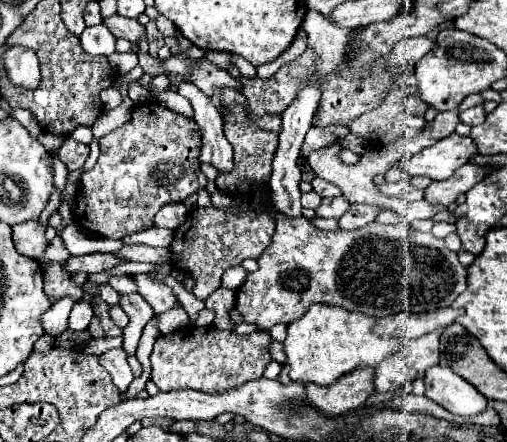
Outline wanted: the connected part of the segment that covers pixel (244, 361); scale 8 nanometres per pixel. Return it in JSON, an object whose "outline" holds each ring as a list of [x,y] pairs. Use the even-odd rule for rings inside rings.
{"outline":[[[187,326],[179,332],[157,338],[151,354],[151,380],[159,386],[161,392],[193,388],[199,392],[225,392],[239,388],[245,382],[257,380],[263,376],[263,370],[269,356],[271,336],[265,330],[239,336],[235,332],[225,332],[219,328],[197,328]]]}

